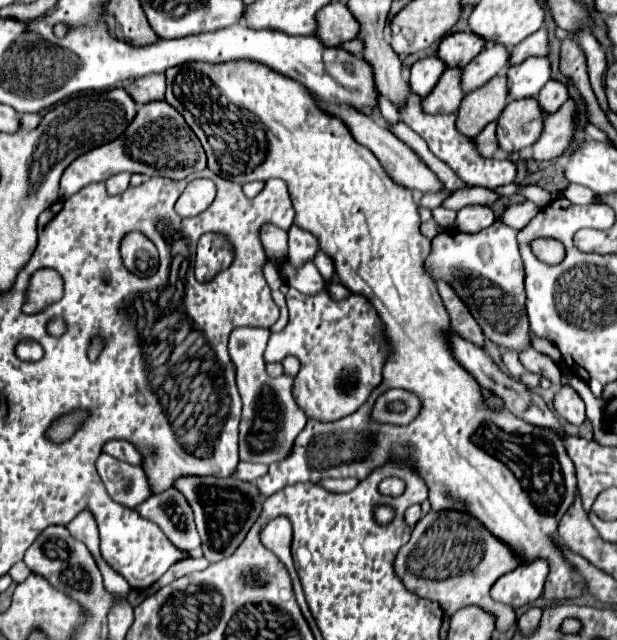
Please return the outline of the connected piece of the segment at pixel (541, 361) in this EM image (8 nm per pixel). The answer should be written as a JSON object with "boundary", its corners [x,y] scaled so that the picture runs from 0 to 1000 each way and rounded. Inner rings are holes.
{"boundary":[[[856,544],[853,550],[843,550],[843,563],[849,569],[849,575],[856,581],[865,581],[865,584],[875,584],[875,588],[885,588],[891,597],[898,600],[908,600],[908,591],[911,591],[911,581],[904,575],[901,566],[895,566],[888,556]]]}

